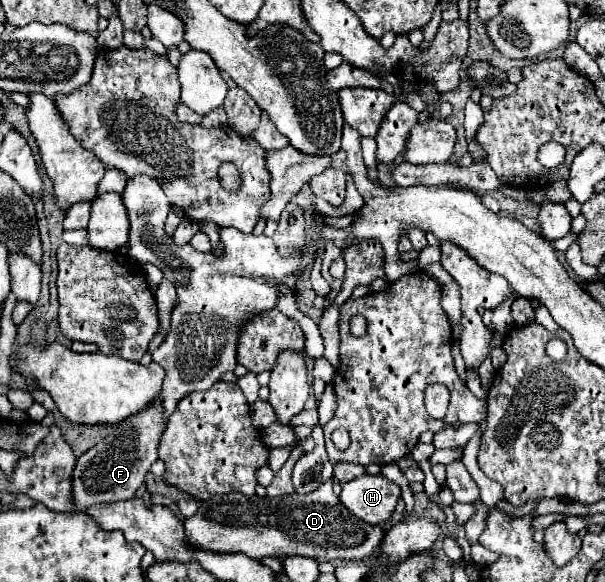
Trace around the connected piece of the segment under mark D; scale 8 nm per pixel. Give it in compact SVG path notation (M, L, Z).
M333 480L323 482L315 492L279 498L245 496L229 492L201 502L197 514L185 520L185 534L191 544L211 552L243 552L249 558L307 556L323 560L365 560L381 544L385 530L355 518L333 494Z

